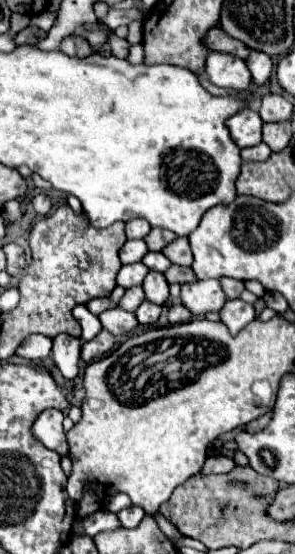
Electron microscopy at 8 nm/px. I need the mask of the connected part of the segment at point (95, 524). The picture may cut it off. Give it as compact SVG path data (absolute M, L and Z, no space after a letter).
M98 510L82 520L76 520L74 522L74 530L82 526L84 528L84 534L86 536L94 536L98 534L100 530L114 530L114 528L120 528L120 522L118 522L118 516L114 512L108 512L108 510Z

